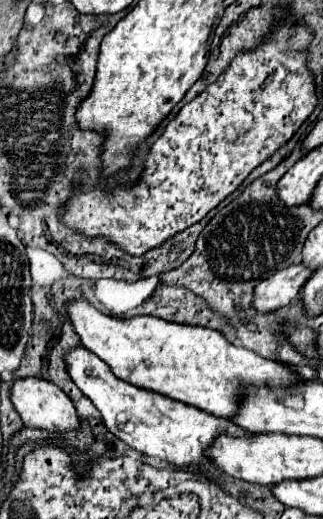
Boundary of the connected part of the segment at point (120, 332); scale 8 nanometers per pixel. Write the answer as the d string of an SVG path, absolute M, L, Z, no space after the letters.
M84 298L66 302L66 310L82 346L102 358L118 378L218 418L232 418L236 414L242 398L242 386L298 384L298 374L290 368L236 346L210 328L176 324L146 314L114 318L98 312Z

